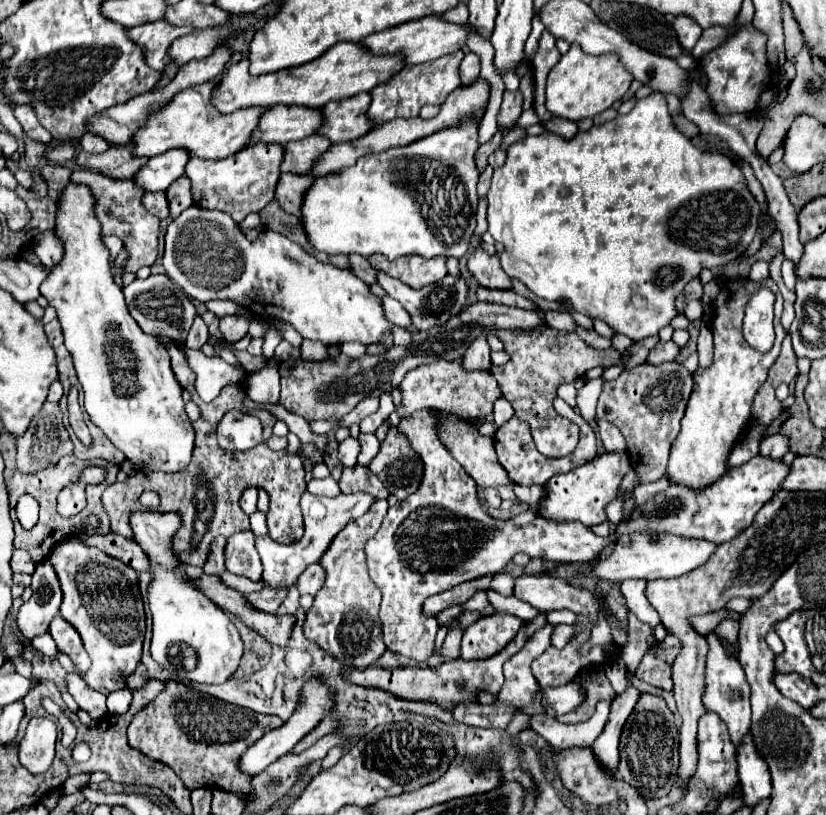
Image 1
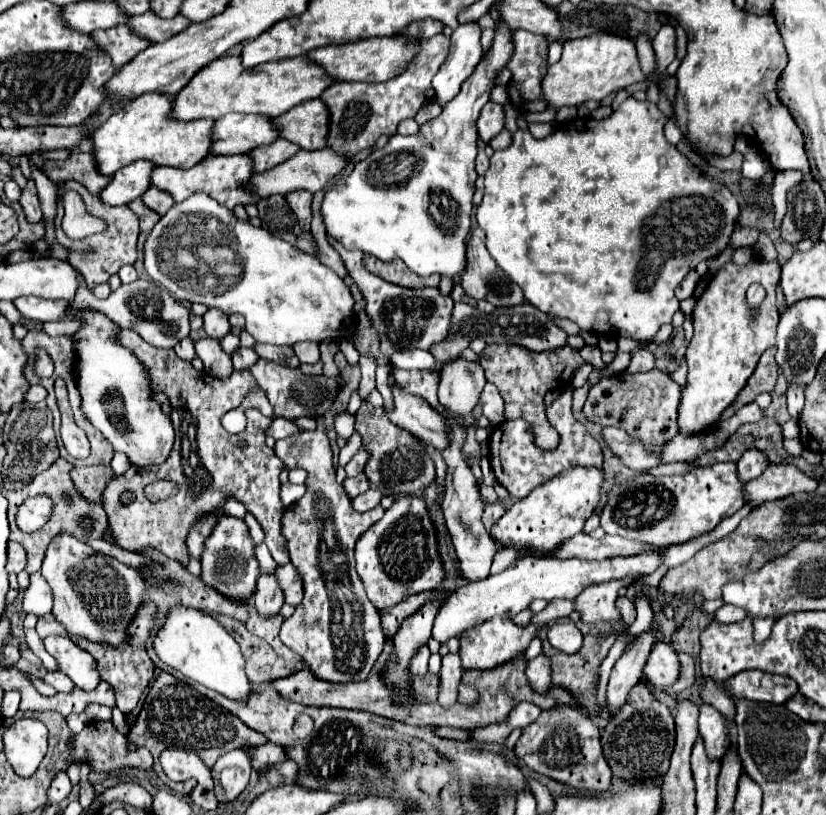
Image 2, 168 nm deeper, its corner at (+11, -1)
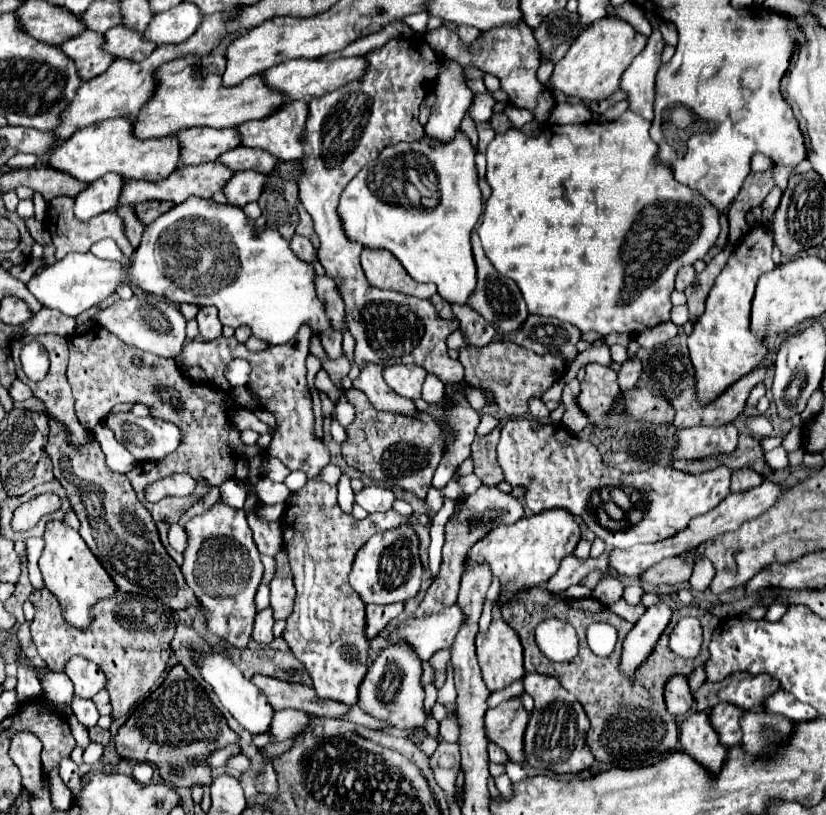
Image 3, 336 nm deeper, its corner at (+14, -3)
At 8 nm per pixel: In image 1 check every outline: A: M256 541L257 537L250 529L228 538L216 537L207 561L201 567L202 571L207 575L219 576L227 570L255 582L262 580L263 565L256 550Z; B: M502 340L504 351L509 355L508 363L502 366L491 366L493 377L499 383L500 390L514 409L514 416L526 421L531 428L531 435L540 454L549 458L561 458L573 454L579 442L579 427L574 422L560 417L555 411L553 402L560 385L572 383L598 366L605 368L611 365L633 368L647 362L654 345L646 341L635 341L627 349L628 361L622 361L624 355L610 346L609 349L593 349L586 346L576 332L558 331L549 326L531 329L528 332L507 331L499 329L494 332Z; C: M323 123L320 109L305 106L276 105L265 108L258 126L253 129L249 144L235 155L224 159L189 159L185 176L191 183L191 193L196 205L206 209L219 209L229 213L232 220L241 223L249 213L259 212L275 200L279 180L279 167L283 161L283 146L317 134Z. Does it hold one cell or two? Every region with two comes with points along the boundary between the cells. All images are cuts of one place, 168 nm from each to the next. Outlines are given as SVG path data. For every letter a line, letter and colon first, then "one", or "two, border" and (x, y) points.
A: two, border (227, 538), (223, 554), (226, 569)
B: one
C: two, border (249, 142), (266, 143), (283, 145)

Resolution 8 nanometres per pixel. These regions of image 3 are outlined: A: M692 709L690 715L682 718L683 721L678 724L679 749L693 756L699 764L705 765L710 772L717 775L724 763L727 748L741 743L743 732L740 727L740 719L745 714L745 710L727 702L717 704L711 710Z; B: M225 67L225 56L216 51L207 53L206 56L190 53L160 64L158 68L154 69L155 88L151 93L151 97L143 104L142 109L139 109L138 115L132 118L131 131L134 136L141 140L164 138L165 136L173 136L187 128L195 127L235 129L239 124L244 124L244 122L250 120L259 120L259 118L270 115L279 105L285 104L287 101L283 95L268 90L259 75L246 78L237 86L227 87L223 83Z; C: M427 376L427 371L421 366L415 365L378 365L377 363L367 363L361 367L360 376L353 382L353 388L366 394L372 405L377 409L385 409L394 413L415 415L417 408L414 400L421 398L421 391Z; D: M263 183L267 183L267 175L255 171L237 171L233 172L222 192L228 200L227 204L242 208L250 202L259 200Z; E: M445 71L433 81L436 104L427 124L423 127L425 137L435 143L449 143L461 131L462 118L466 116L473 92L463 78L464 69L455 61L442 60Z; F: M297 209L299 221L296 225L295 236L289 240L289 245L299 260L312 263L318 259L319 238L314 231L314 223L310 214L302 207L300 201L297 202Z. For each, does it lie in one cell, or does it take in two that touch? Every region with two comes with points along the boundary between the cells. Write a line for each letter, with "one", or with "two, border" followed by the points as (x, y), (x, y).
A: two, border (710, 710), (709, 721), (719, 741), (726, 749)
B: one
C: two, border (384, 366), (382, 368), (382, 378), (397, 393), (413, 400)
D: one
E: one
F: two, border (295, 235), (303, 235), (316, 251)

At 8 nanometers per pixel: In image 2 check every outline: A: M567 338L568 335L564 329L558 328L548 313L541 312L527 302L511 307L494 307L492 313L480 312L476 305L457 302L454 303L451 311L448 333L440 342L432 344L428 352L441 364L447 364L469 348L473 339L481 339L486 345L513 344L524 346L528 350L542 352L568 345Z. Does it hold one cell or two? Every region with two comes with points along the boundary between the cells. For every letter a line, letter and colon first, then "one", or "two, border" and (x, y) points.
A: one

